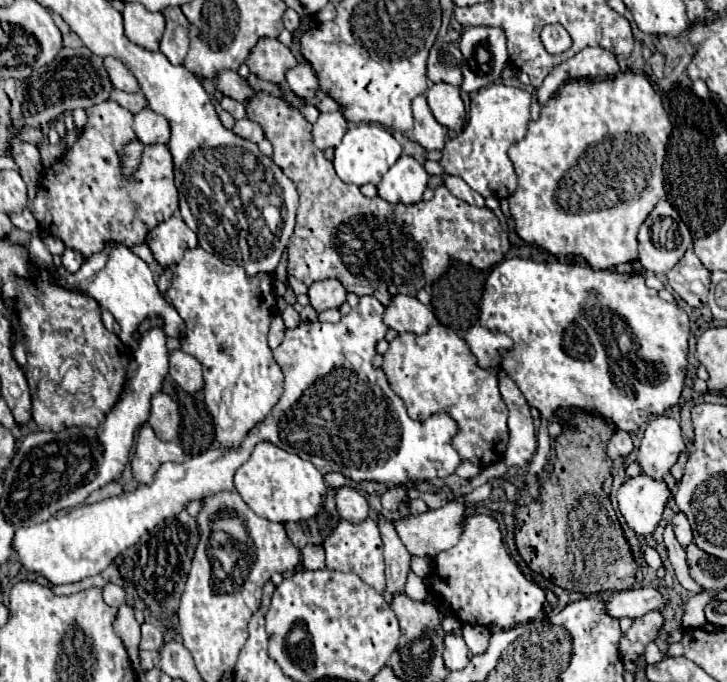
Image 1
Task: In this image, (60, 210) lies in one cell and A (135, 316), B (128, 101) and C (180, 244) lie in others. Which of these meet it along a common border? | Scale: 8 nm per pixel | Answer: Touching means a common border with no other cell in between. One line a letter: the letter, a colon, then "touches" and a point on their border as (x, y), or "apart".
A: touches (108, 244)
B: touches (121, 106)
C: touches (157, 225)

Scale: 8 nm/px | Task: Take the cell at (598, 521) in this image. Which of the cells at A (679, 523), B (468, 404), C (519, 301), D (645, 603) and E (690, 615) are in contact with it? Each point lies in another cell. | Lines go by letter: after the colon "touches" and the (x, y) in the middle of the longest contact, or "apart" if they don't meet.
A: apart
B: apart
C: touches (599, 417)
D: touches (621, 590)
E: apart

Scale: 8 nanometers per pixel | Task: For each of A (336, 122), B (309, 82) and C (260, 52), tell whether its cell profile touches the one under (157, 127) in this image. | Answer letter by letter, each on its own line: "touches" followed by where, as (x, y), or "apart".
A: apart
B: apart
C: apart

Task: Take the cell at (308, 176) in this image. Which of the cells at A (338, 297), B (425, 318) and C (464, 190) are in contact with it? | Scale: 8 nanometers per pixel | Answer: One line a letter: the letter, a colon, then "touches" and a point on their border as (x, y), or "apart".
A: touches (332, 278)
B: touches (398, 295)
C: touches (462, 199)

